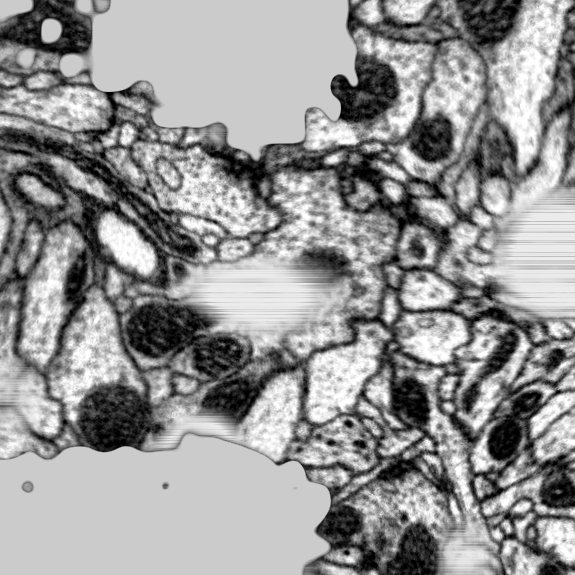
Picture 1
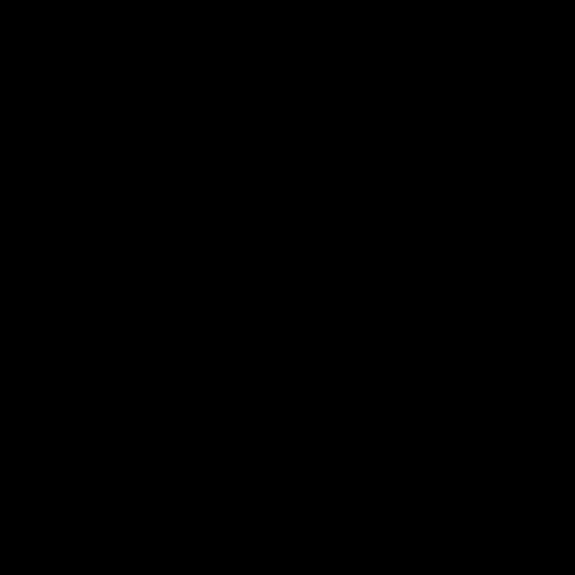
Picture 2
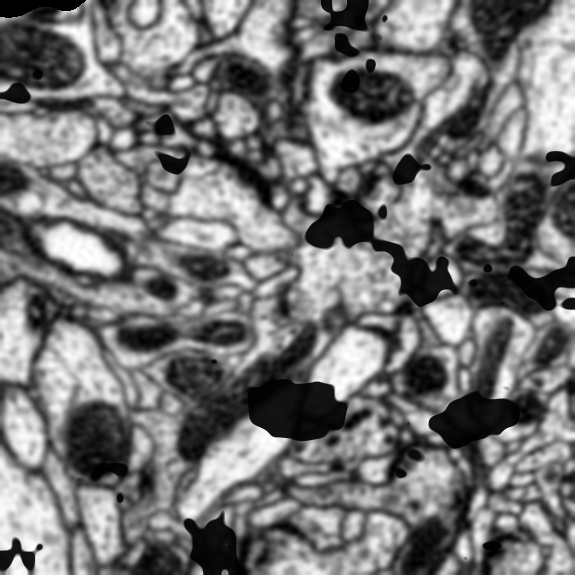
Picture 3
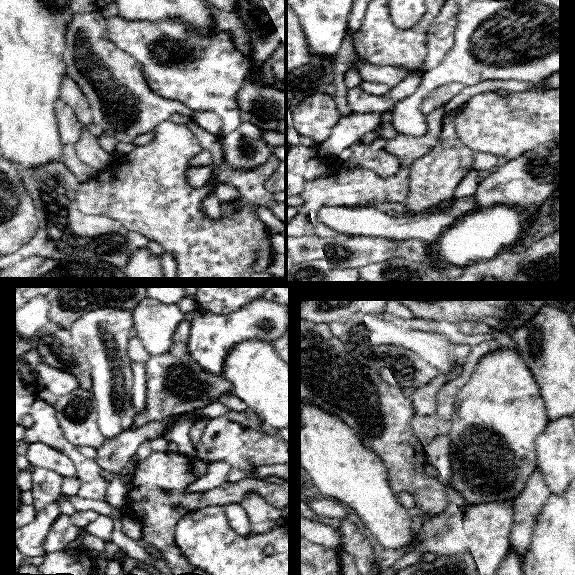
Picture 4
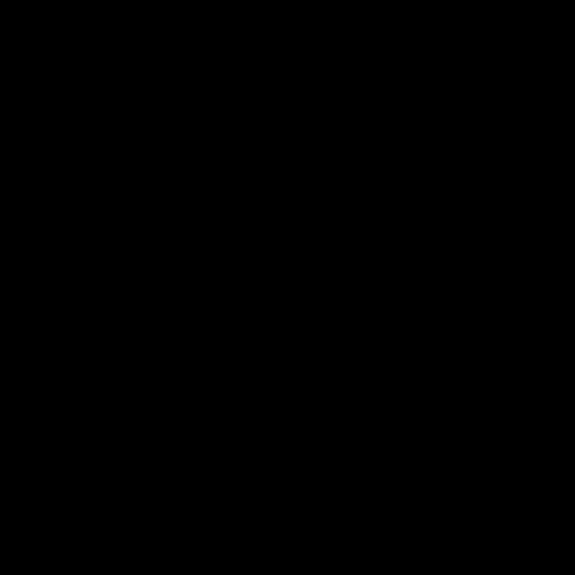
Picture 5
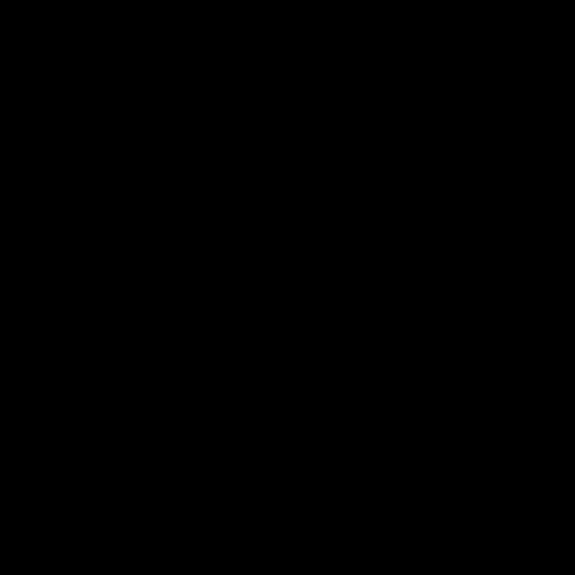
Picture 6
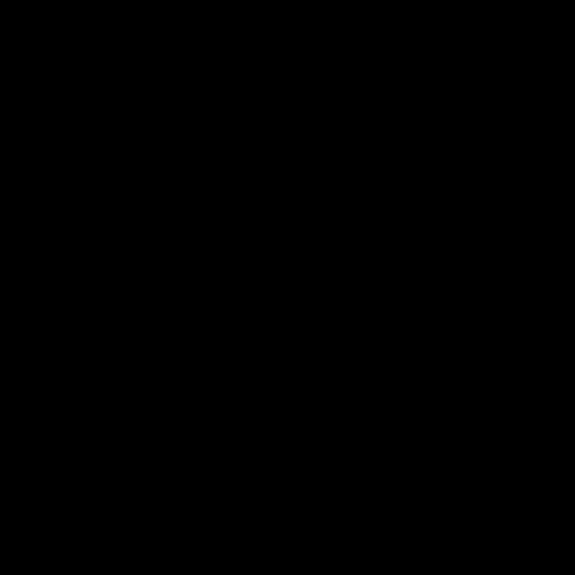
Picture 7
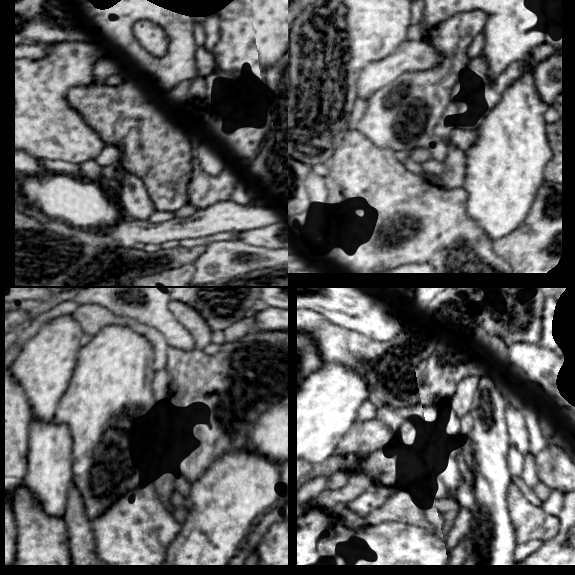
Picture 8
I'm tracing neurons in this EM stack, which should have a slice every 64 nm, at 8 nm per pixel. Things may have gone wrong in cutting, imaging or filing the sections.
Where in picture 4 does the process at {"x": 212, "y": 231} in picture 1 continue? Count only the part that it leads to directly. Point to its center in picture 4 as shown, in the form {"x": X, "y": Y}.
{"x": 427, "y": 228}

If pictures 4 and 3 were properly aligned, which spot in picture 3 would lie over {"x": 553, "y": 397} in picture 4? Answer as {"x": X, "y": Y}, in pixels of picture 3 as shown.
{"x": 21, "y": 375}

